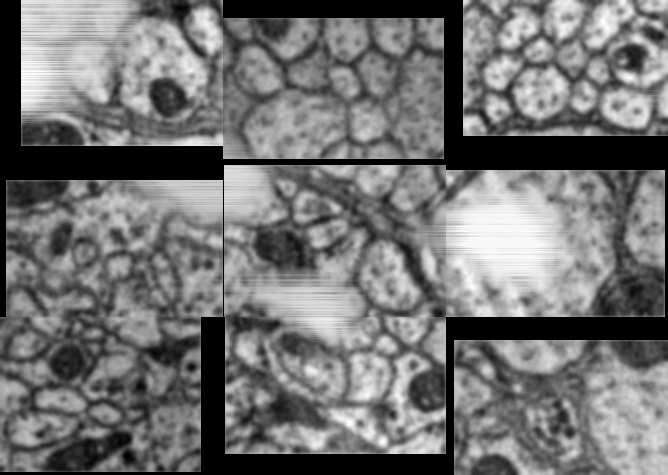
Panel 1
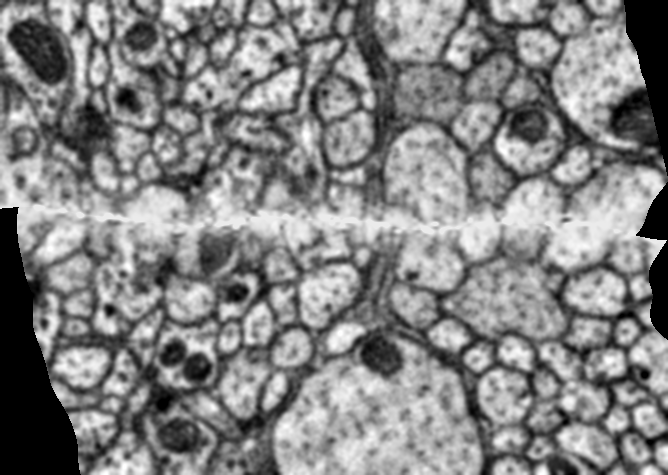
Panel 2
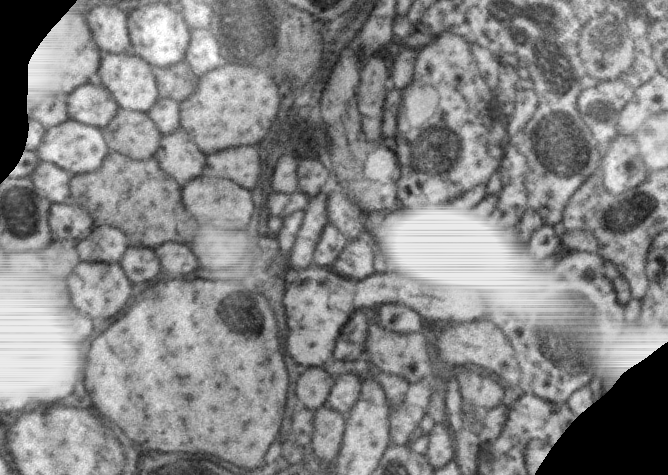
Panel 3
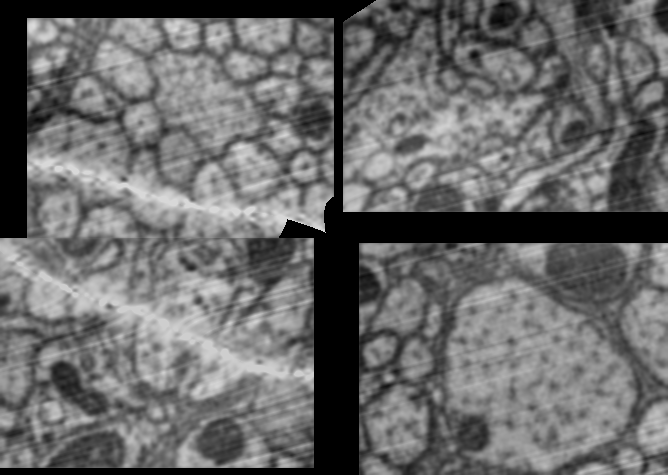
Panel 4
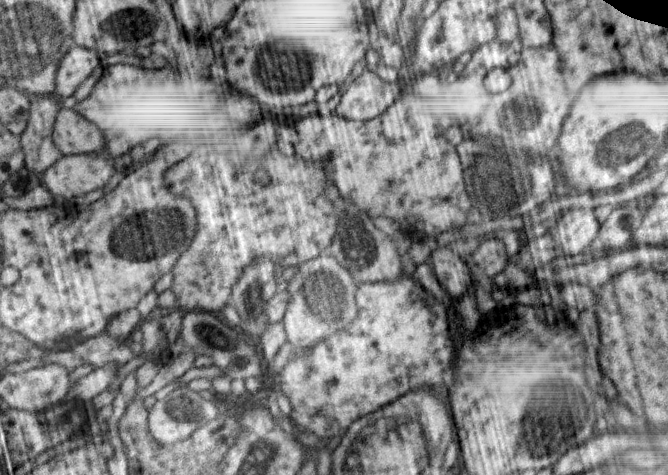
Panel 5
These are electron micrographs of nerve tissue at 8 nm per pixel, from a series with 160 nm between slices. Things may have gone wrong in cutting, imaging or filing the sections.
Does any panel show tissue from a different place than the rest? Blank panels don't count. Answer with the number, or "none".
5

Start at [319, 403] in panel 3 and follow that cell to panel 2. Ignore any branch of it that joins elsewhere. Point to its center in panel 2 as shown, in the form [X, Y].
[292, 347]

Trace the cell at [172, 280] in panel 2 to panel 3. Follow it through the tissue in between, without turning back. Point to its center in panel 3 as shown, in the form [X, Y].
[405, 356]

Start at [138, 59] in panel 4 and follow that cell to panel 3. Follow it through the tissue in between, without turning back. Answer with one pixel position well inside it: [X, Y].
[225, 205]

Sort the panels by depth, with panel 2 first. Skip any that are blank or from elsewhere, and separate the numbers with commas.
2, 1, 4, 3

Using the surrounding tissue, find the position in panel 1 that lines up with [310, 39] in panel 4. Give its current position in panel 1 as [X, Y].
[571, 50]

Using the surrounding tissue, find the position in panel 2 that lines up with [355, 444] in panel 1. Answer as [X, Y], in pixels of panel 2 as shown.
[129, 310]

